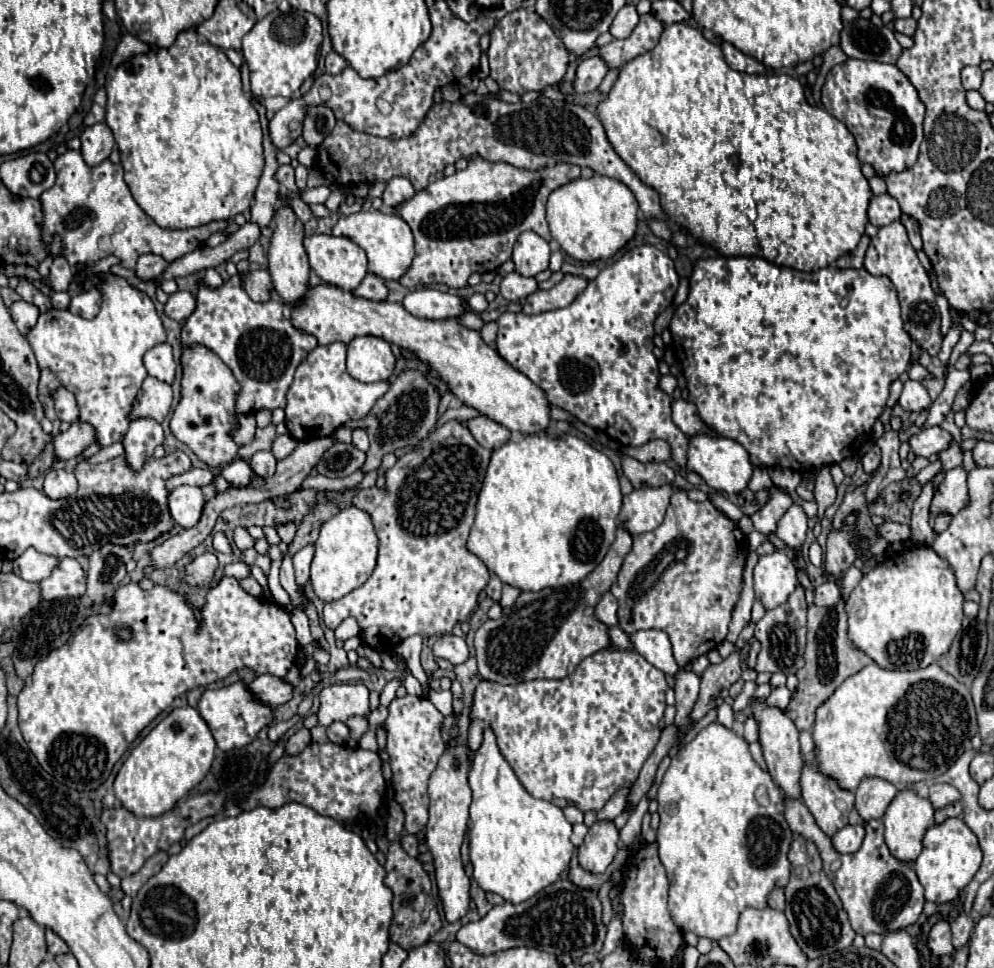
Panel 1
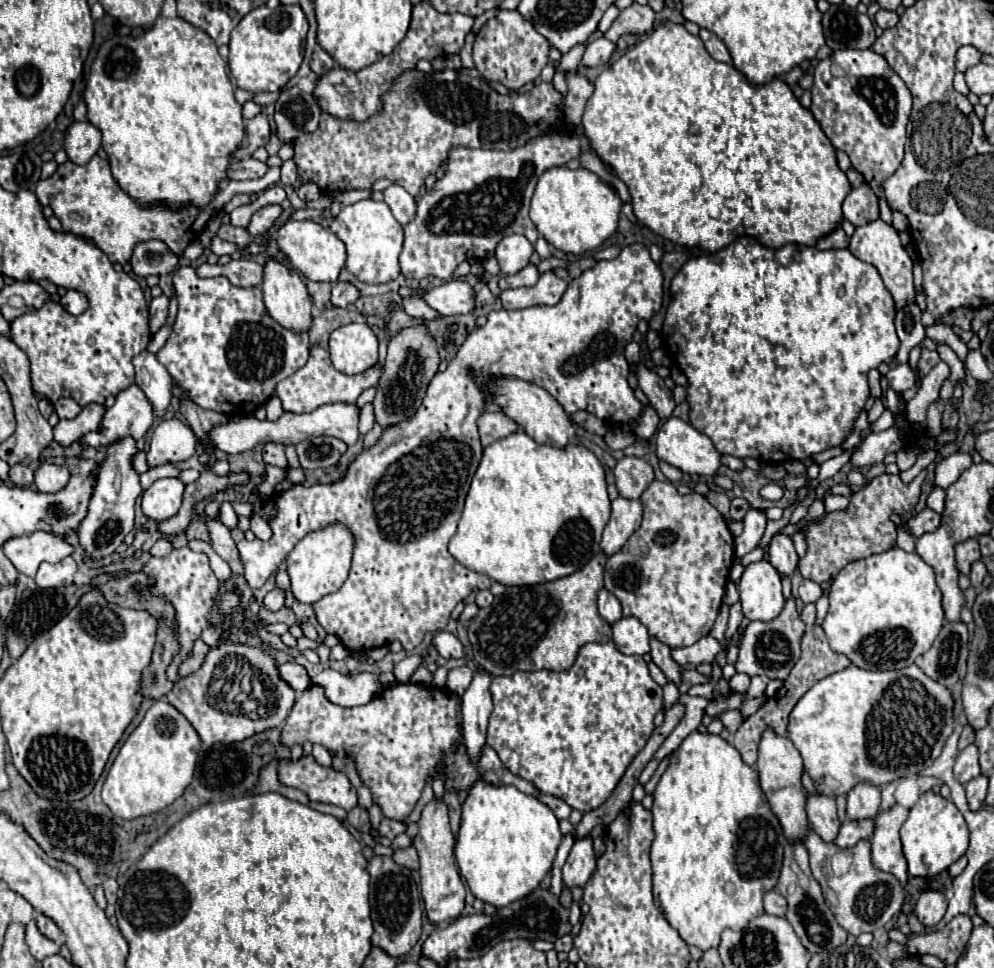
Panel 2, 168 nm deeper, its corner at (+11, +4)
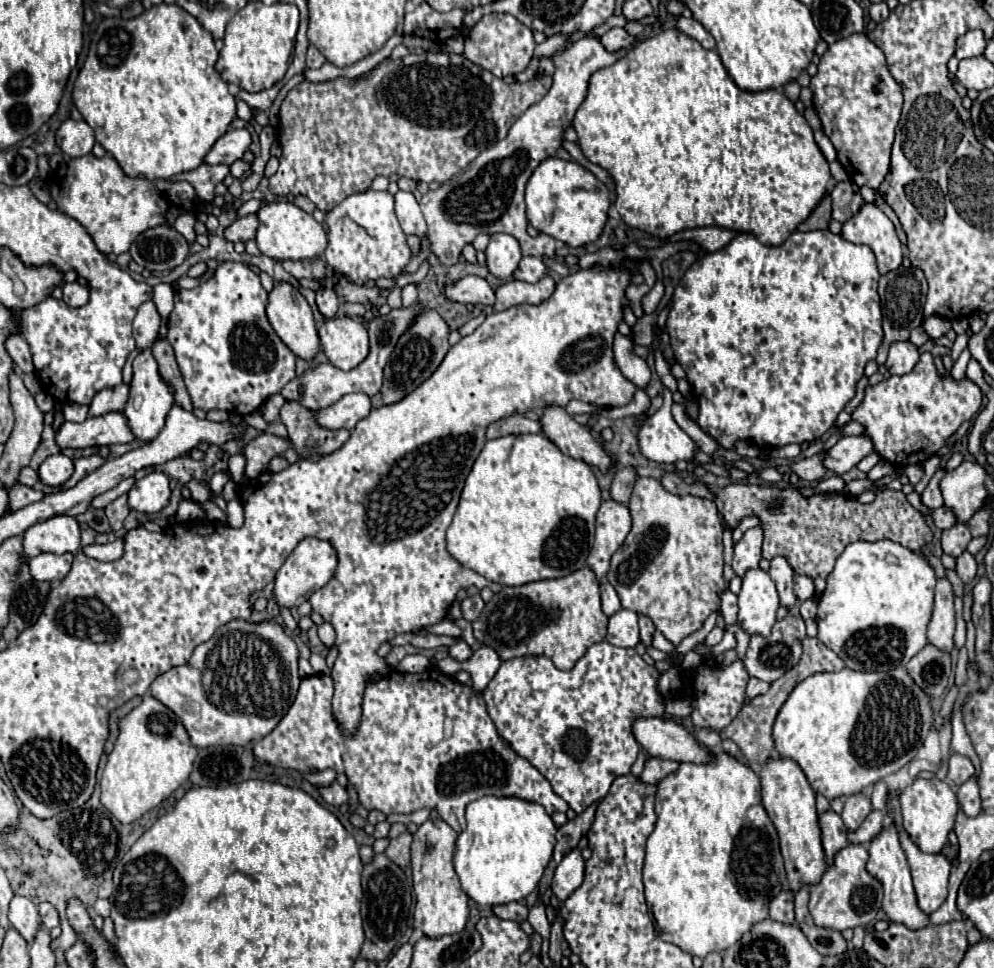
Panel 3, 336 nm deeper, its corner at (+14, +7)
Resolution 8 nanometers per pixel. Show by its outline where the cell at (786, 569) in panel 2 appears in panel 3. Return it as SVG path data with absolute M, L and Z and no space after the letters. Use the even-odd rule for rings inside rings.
M773 557L771 559L771 567L769 567L769 575L777 585L779 591L779 601L781 605L785 605L787 609L795 603L795 595L793 595L793 569L789 567L789 561L785 557Z

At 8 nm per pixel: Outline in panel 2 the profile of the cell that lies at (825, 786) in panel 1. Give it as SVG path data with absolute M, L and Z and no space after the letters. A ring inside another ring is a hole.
M808 796L806 802L806 812L812 830L824 840L824 842L834 842L840 830L840 820L836 814L836 802L834 798L828 796Z

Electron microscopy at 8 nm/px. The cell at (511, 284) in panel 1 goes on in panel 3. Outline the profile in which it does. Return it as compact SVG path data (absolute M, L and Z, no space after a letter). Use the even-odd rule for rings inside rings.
M523 257L519 267L513 273L513 279L535 283L545 275L545 271L547 271L547 267L545 267L541 257Z

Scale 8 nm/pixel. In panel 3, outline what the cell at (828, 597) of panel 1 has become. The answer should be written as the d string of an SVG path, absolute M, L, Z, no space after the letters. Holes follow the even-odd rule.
M795 575L795 595L799 601L807 601L811 599L815 593L815 587L813 587L813 579L809 577L803 577L803 575Z

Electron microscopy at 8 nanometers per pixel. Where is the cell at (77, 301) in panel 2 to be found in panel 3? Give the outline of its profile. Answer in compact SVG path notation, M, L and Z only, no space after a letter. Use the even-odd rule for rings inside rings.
M67 283L63 285L63 301L69 307L83 307L89 299L89 291L81 283Z

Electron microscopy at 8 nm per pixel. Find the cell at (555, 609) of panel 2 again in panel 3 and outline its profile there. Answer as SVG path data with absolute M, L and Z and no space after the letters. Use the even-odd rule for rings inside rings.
M585 567L561 579L533 581L521 587L503 587L485 605L479 619L473 621L473 635L481 645L493 647L501 661L509 661L515 657L527 657L527 655L535 655L535 657L545 655L559 669L567 671L577 663L577 659L587 651L587 647L603 641L603 637L607 635L607 615L601 611L599 581L595 573L589 567Z

